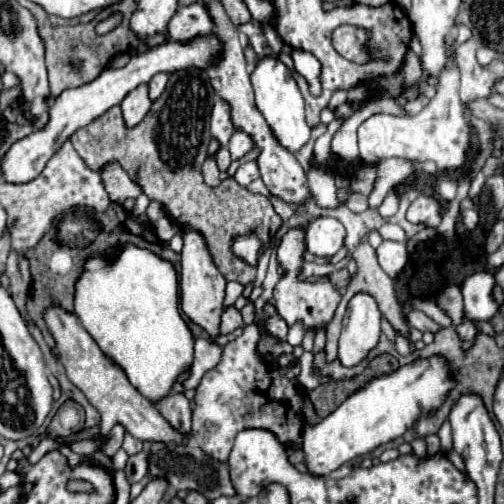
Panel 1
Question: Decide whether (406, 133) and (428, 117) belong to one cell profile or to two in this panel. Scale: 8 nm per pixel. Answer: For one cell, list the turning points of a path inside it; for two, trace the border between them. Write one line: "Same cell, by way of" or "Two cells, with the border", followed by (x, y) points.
Same cell, by way of (417, 122)

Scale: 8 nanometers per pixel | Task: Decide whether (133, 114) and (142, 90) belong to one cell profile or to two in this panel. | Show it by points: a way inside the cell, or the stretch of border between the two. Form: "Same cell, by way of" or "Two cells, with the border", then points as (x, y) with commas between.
Same cell, by way of (143, 104)

